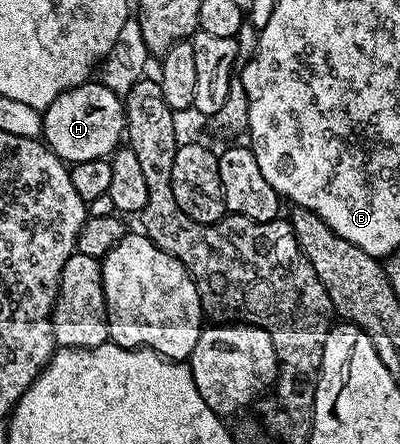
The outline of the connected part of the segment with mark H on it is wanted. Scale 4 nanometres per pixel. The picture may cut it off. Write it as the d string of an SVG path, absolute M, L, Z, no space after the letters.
M88 80L77 88L61 92L61 96L57 96L57 100L42 111L42 117L42 141L68 164L81 160L110 159L125 138L123 98L109 92L109 88L105 88L99 80Z

